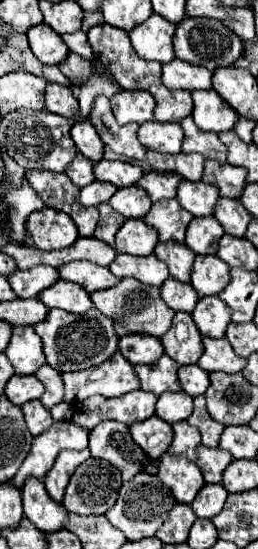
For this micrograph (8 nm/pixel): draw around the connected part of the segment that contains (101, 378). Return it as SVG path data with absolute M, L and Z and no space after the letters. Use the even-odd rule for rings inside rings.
M117 351L109 361L85 371L63 373L65 383L65 403L85 401L93 395L121 397L133 389L139 389L137 375L133 375L133 365Z

